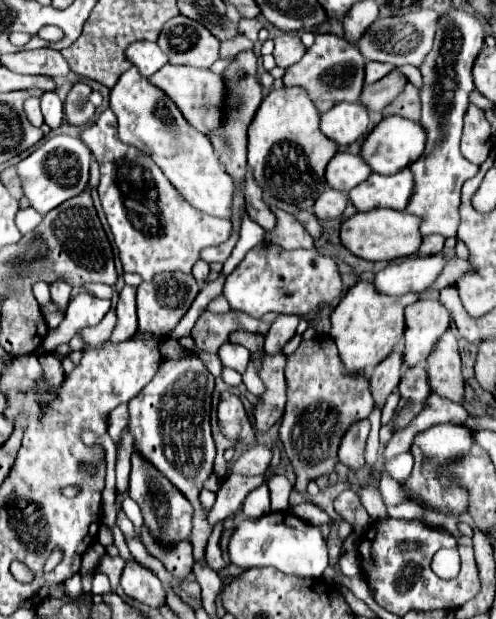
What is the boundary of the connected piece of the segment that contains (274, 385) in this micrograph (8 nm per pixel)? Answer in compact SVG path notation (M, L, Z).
M263 354L263 368L259 372L265 392L257 396L257 404L253 408L255 428L257 432L269 430L275 422L281 420L285 410L285 376L283 376L285 356L283 354Z

